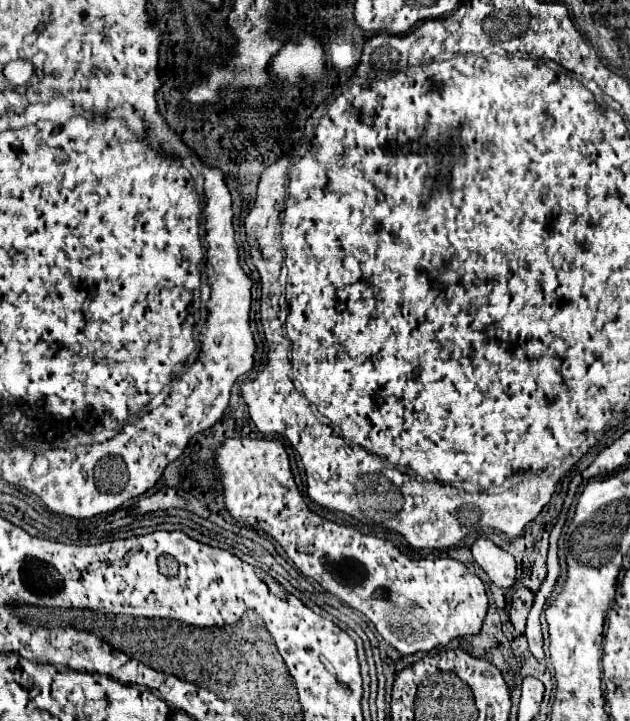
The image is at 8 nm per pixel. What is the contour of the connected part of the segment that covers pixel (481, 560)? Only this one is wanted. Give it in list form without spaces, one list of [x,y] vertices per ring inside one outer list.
[[[476,539],[472,545],[474,561],[484,569],[490,581],[496,587],[512,587],[516,583],[516,563],[514,557],[500,547],[496,547],[490,539]]]

